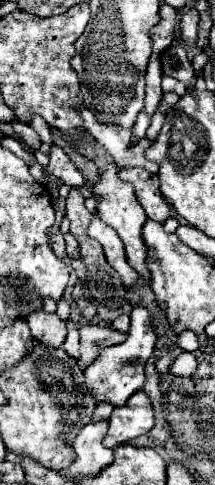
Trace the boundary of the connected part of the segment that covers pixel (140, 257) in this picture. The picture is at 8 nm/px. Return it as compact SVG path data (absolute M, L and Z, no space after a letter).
M107 162L103 172L99 174L99 180L93 184L91 188L91 196L97 198L97 206L95 206L95 216L99 216L99 220L103 220L107 226L111 226L119 238L123 240L125 244L125 250L127 250L127 260L129 264L145 278L149 278L149 270L145 266L145 258L147 258L147 248L141 240L141 228L143 228L143 222L147 220L147 214L145 210L141 208L141 204L137 202L135 198L135 192L131 188L131 184L125 184L125 180L119 180L119 166L113 164L113 162Z

